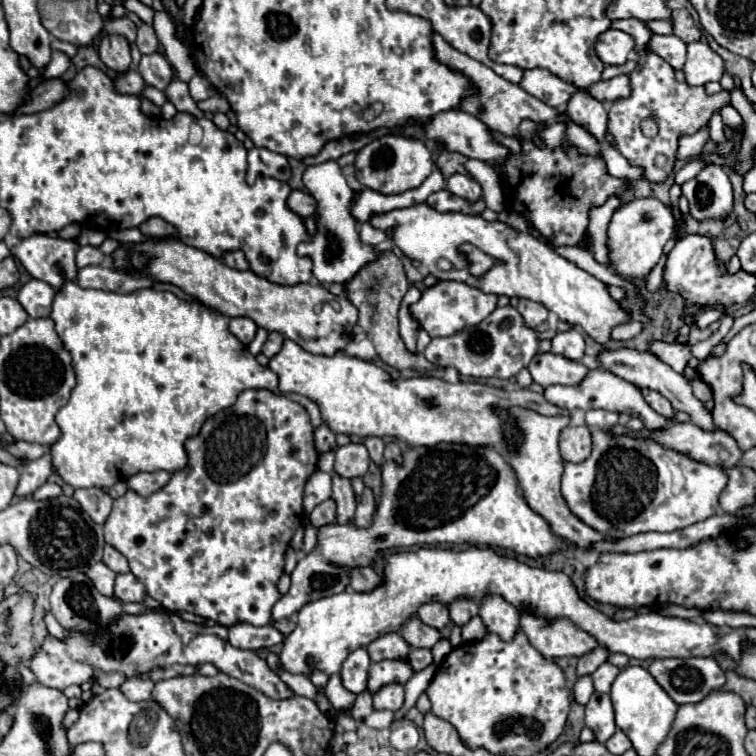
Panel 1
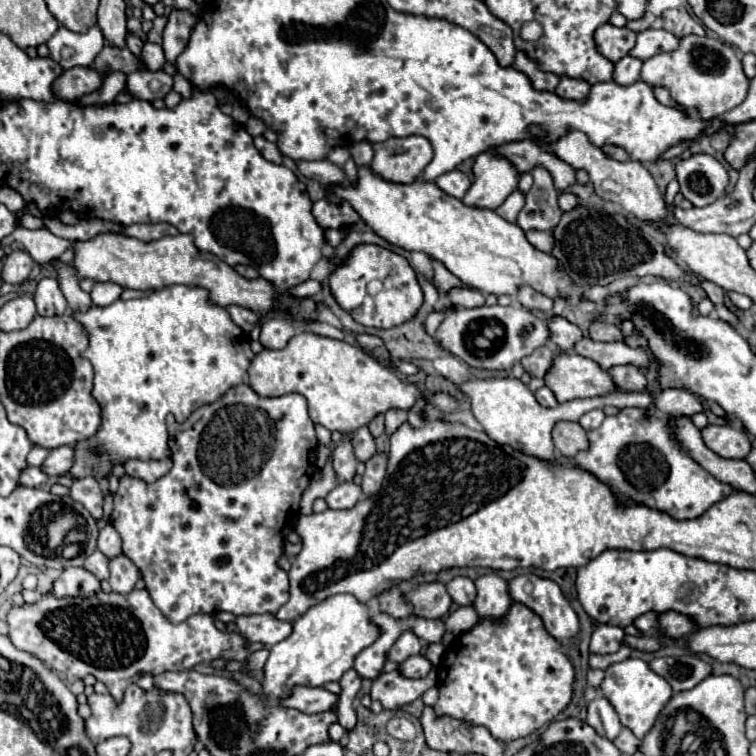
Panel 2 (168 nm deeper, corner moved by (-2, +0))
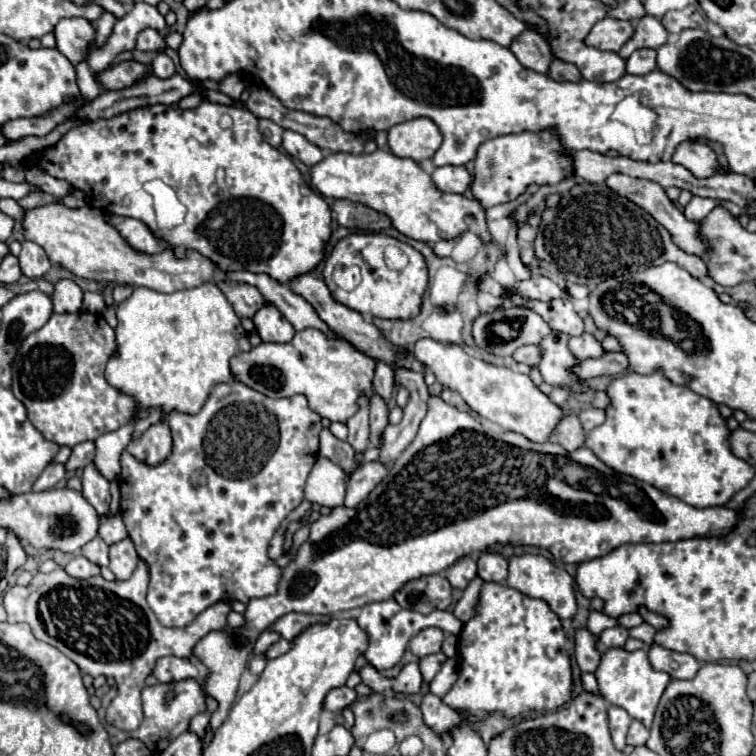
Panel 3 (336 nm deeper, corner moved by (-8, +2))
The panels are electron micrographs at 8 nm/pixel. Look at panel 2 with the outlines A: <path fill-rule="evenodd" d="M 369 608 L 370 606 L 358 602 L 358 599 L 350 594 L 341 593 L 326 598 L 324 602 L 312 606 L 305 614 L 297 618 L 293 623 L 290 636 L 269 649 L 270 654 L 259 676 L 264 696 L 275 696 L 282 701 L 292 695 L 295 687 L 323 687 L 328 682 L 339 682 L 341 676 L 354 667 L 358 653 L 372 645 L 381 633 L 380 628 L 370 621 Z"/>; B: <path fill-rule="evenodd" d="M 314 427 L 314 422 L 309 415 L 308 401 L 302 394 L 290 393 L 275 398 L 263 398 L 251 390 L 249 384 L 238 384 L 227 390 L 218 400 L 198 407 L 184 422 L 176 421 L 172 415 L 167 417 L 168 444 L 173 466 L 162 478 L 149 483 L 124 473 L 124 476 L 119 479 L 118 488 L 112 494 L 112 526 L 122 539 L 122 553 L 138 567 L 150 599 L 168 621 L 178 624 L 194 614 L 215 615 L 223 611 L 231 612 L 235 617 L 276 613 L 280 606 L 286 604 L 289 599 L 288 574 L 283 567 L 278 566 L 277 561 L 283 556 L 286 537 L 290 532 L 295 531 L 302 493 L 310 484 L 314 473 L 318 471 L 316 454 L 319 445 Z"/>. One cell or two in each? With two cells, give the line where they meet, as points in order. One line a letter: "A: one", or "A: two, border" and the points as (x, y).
A: one
B: one

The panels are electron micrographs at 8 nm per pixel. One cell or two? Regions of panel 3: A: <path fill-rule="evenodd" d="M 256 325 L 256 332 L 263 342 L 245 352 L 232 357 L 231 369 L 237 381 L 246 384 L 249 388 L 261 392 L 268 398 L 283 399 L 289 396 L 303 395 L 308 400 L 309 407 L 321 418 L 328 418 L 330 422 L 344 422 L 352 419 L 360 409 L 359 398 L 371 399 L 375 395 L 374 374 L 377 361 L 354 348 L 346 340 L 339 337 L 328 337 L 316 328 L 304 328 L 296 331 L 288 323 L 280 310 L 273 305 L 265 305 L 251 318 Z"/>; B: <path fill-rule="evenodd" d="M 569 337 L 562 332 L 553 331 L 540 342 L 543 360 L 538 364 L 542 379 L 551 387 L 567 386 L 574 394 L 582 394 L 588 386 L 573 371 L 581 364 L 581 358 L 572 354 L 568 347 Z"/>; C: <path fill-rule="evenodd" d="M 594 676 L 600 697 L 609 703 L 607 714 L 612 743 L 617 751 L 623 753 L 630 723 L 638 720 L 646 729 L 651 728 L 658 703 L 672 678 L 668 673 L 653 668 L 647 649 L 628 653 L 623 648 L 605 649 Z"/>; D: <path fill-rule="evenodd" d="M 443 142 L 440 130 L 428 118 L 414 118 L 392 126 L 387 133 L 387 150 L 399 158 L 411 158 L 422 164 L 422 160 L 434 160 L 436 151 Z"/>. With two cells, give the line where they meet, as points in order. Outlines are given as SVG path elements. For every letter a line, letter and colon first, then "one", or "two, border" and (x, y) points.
A: two, border (297, 331), (288, 341), (263, 341)
B: one
C: two, border (609, 705), (618, 705), (633, 719)
D: one

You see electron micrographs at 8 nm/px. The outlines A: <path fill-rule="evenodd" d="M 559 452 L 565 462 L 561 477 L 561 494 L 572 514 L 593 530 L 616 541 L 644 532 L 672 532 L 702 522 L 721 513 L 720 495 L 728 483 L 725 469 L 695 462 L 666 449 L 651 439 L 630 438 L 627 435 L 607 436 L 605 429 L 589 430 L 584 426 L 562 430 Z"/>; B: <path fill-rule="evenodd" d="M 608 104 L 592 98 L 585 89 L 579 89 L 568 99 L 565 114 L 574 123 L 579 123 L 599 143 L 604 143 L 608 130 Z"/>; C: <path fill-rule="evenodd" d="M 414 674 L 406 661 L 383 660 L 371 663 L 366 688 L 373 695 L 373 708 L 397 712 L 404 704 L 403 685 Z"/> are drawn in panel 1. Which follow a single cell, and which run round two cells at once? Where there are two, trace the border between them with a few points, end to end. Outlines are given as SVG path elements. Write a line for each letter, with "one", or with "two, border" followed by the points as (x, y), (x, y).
A: two, border (591, 431), (592, 445), (591, 451), (587, 456), (578, 462), (565, 462)
B: one
C: two, border (403, 684), (396, 682), (388, 683), (372, 694)

